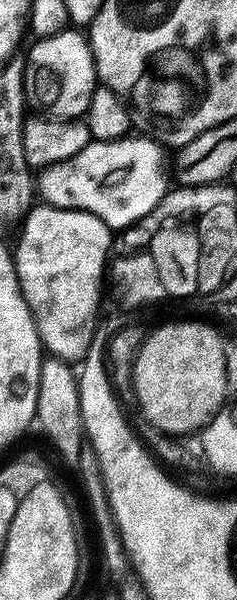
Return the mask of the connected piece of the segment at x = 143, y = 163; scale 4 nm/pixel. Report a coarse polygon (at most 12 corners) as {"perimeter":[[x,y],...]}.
{"perimeter":[[153,139],[91,141],[40,172],[50,207],[111,229],[167,192]]}

